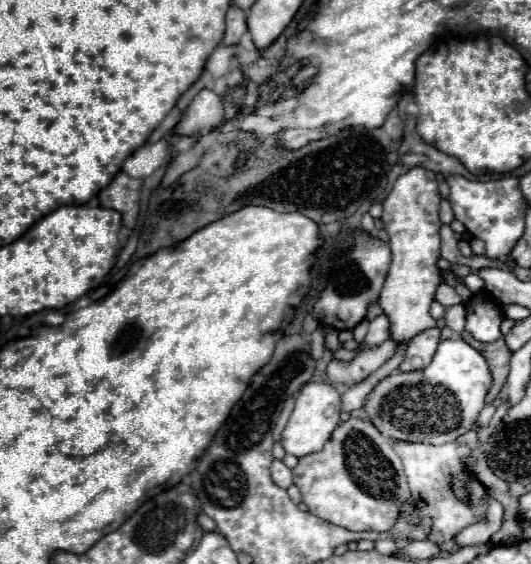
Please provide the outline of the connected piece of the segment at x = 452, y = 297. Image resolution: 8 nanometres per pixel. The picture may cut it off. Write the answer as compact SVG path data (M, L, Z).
M441 283L441 285L437 287L435 301L439 301L443 307L451 307L451 305L457 305L457 303L461 303L461 297L455 293L455 289L453 289L453 287L449 287L449 285Z

